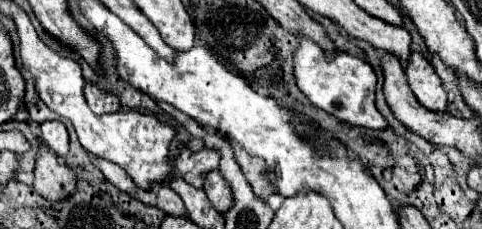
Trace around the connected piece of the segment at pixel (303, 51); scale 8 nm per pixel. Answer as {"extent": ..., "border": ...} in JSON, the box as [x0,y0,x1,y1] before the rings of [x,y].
{"extent":[293,38,387,130],"border":[[[301,38],[299,46],[293,54],[293,70],[295,70],[295,82],[299,90],[315,104],[317,108],[325,110],[327,114],[337,116],[343,122],[371,128],[371,130],[383,130],[387,128],[385,118],[375,108],[375,72],[373,68],[351,54],[337,52],[333,56],[327,56],[319,44],[311,42],[309,38]]]}

